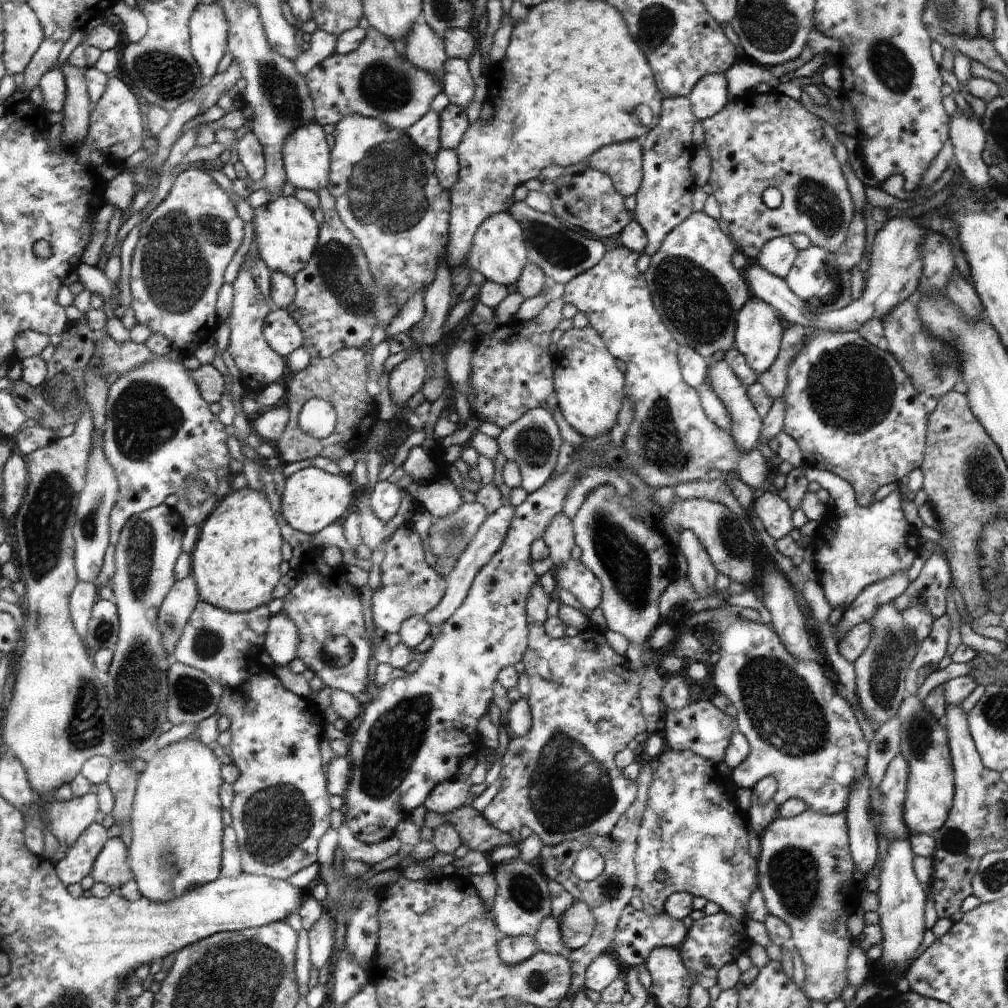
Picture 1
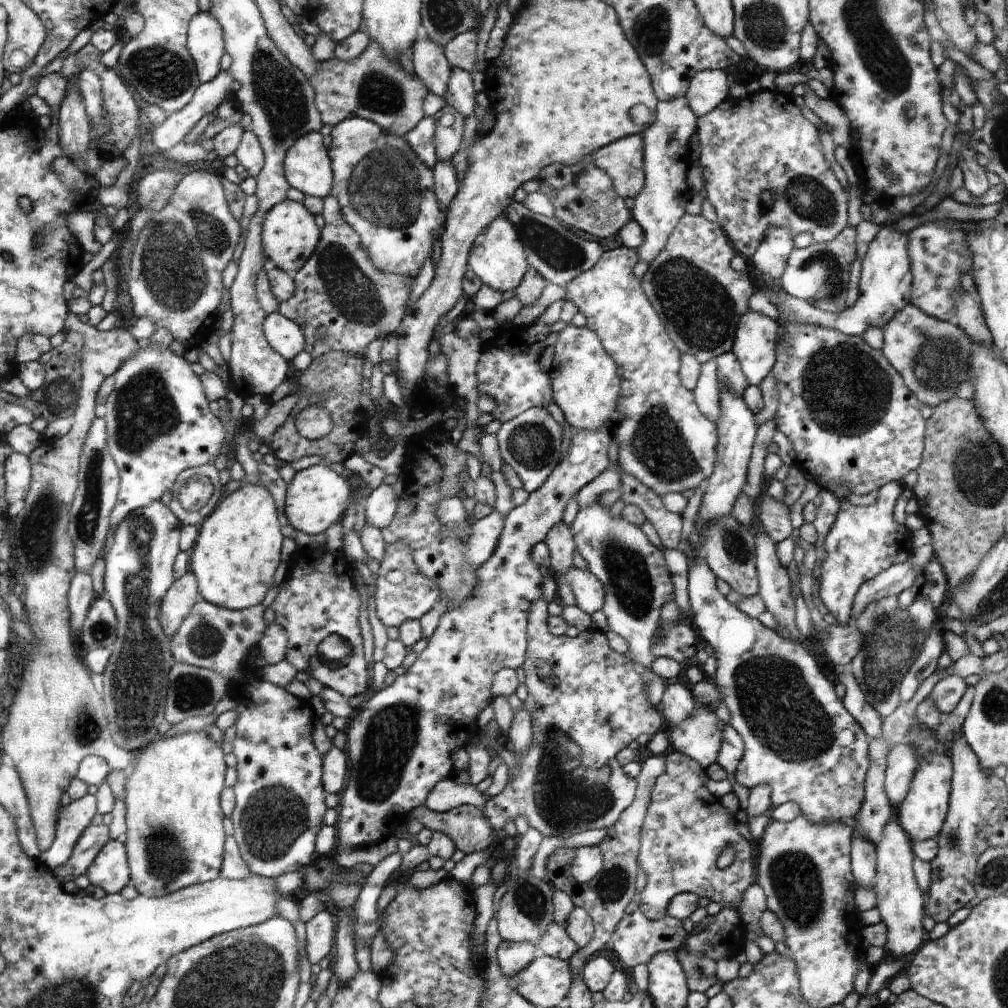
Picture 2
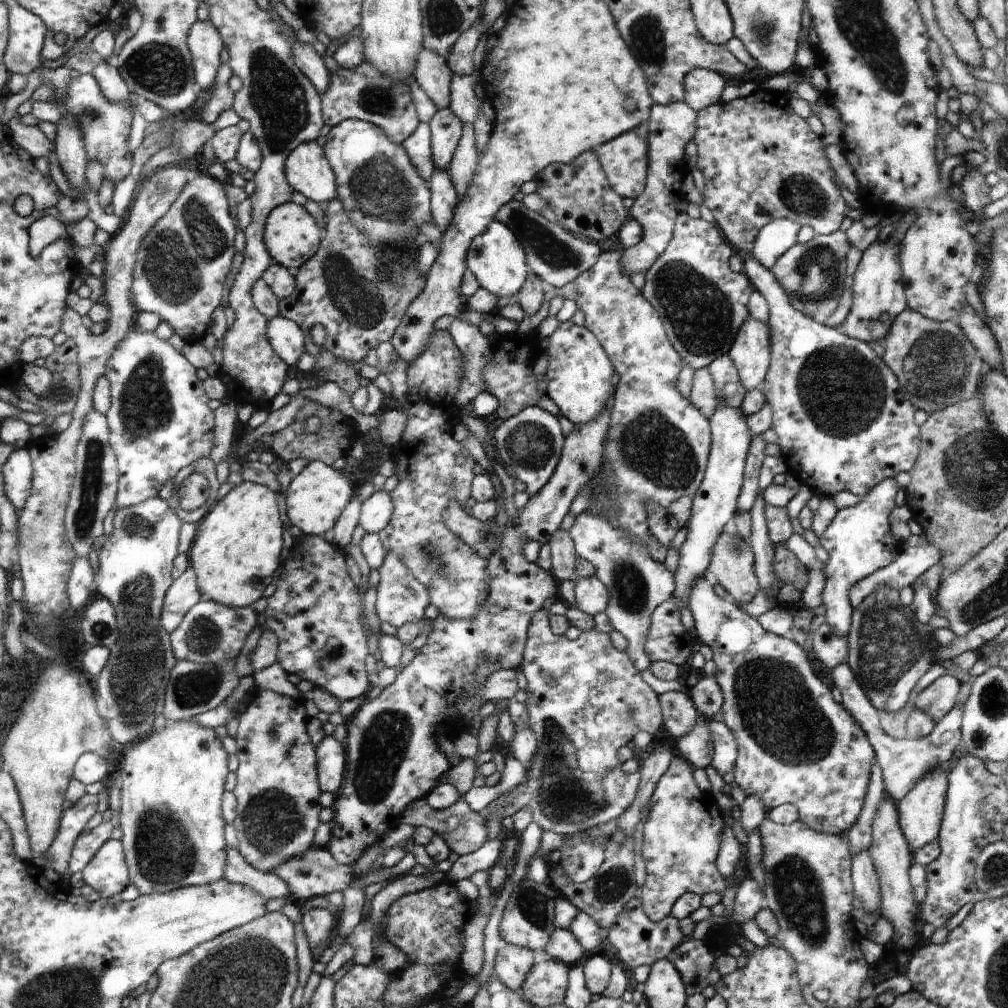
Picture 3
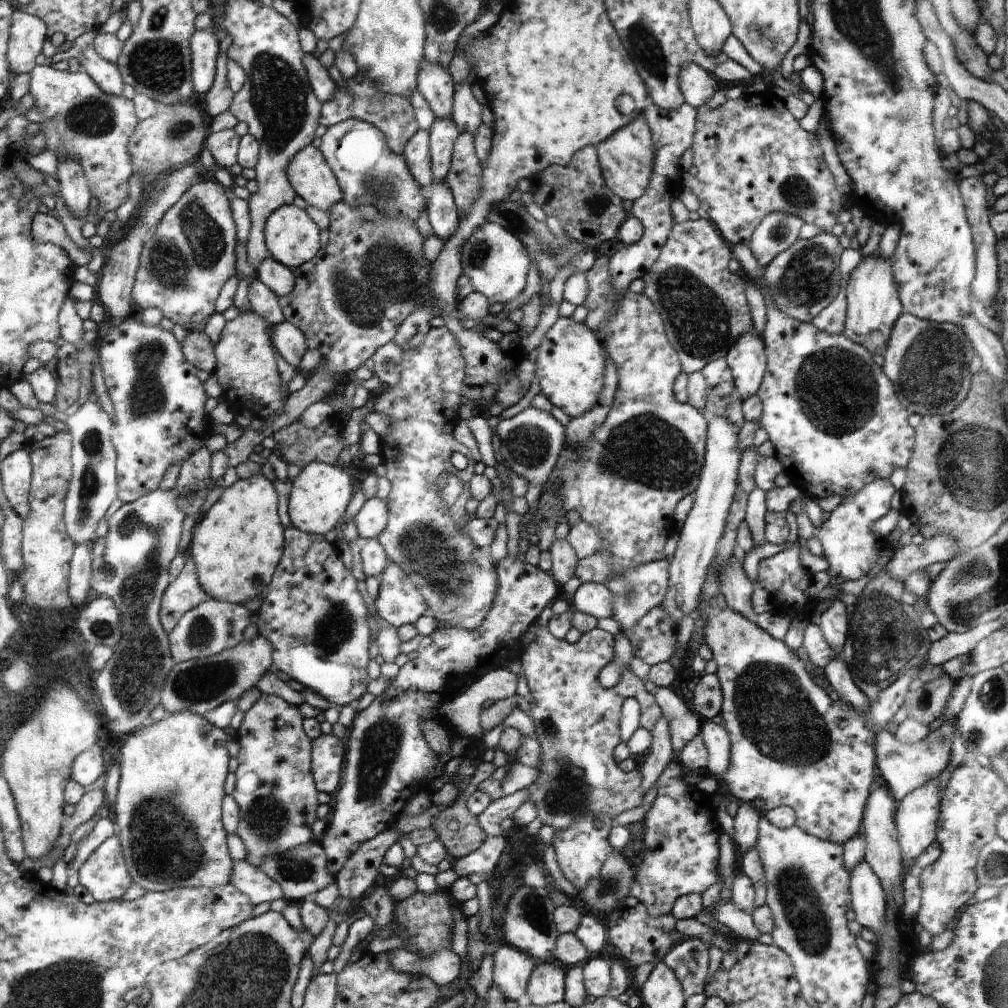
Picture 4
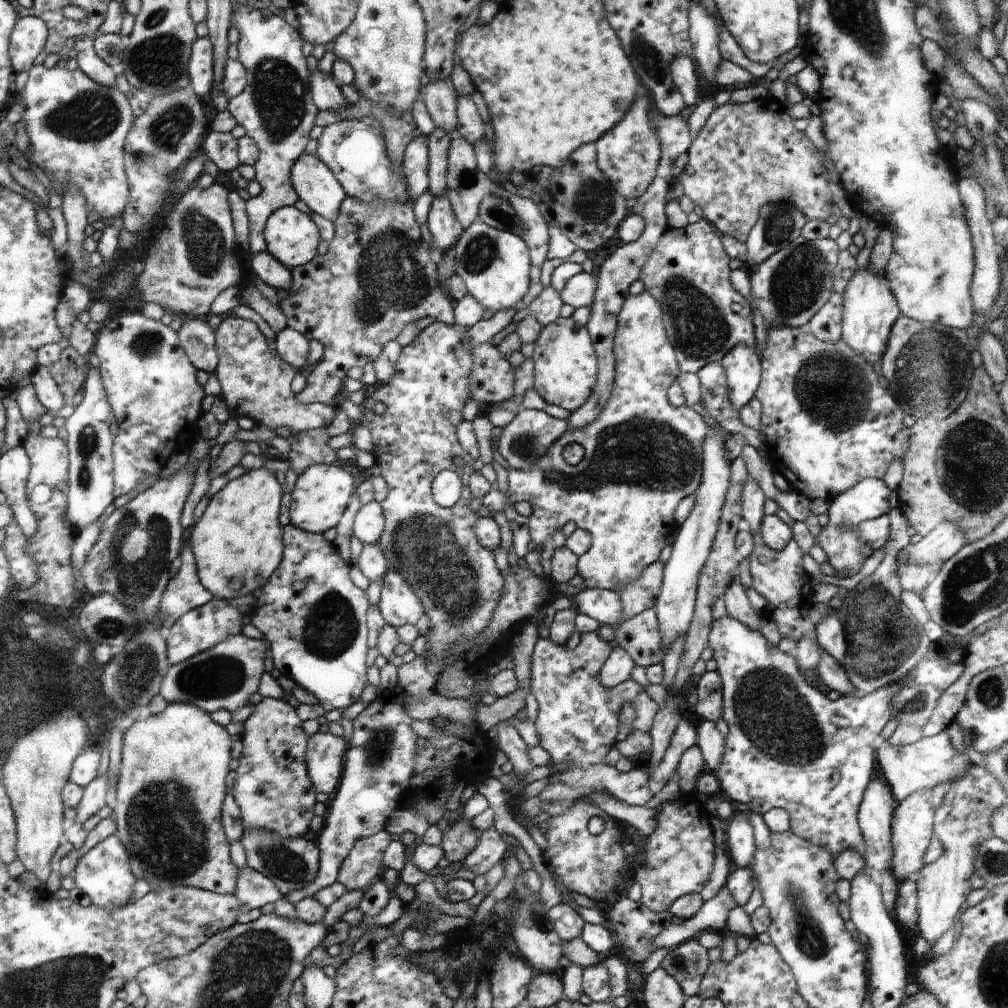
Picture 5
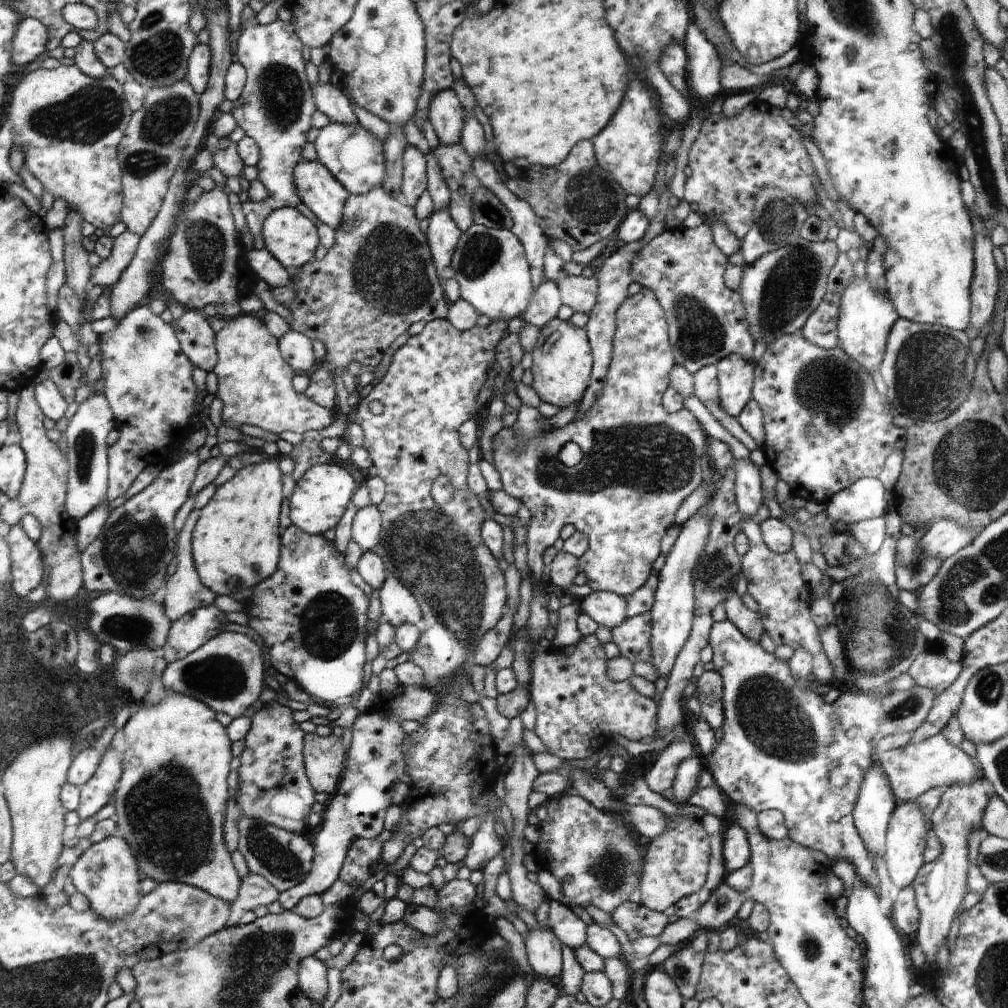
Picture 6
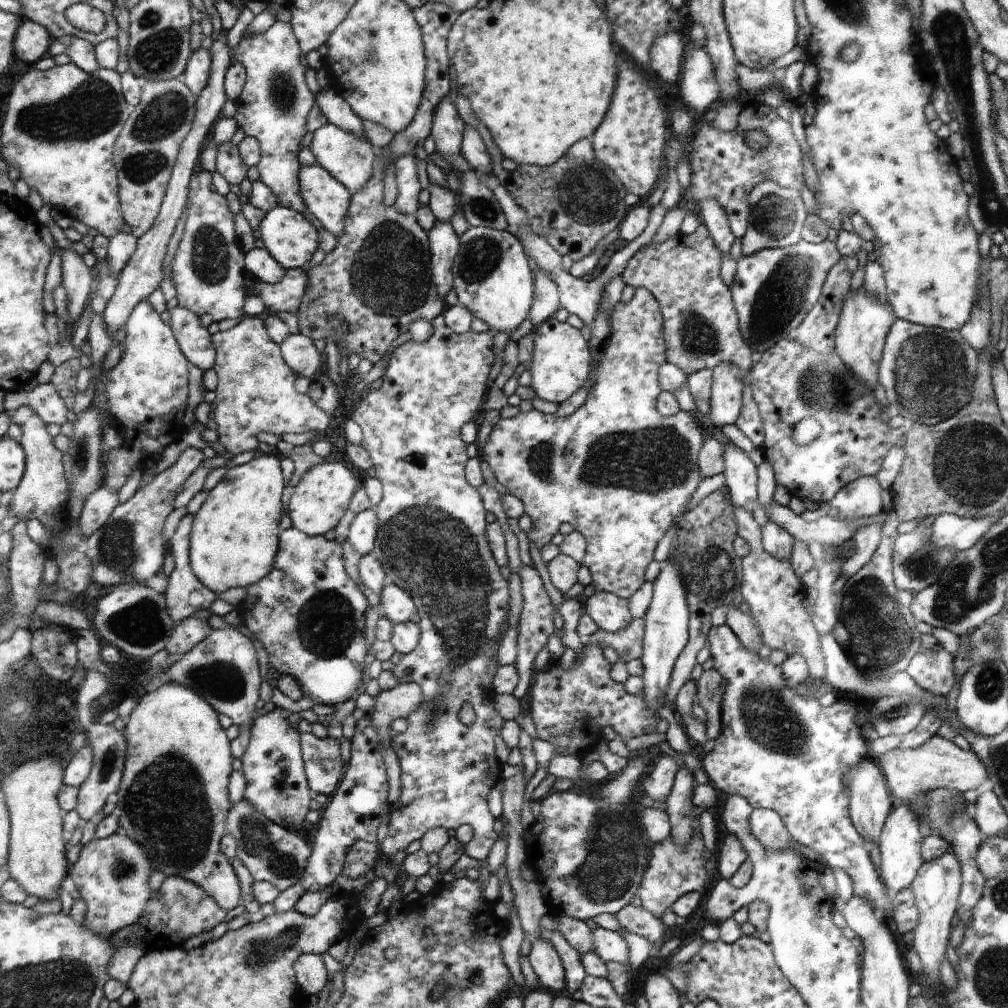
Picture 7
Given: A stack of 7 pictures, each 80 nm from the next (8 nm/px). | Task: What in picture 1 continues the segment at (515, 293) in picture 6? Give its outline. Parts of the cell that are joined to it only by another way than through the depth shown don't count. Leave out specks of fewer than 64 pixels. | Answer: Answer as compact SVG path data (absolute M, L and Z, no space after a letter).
M508 211L495 214L488 218L475 234L474 244L471 246L471 253L467 263L472 270L480 272L488 280L498 286L508 287L516 284L523 276L523 270L529 259L527 254L529 248L526 246L526 237L523 228L516 222L514 216Z

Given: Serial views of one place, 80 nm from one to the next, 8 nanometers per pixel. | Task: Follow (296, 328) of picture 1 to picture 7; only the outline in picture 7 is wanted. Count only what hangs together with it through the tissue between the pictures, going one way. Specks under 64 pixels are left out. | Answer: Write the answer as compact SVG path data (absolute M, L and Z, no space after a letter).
M290 333L281 344L283 358L299 376L314 380L325 367L323 353L317 350L312 338L300 333Z

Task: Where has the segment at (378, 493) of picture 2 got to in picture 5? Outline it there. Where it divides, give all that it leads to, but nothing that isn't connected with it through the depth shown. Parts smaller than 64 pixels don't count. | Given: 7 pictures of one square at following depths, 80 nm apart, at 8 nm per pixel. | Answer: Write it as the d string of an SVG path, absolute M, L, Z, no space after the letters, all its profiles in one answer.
M374 500L363 504L353 520L353 535L365 544L376 543L381 537L385 516L381 503Z

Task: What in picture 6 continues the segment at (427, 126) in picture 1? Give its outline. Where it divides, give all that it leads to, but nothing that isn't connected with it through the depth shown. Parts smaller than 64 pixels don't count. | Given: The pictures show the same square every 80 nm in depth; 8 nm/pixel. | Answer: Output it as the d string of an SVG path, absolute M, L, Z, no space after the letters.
M412 145L403 154L403 177L399 188L403 204L413 206L418 197L427 190L426 155Z

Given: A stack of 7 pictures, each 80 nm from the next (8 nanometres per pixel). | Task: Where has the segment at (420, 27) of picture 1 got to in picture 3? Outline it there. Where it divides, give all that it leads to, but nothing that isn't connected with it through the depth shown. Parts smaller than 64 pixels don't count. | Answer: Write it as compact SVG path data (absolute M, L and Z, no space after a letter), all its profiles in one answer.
M423 48L414 77L420 84L420 89L434 102L437 109L450 106L453 74L440 54Z

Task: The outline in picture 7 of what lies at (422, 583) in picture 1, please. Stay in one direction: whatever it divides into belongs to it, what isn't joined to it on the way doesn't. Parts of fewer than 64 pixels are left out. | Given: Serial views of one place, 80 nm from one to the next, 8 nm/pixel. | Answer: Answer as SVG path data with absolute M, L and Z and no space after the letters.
M387 582L379 596L382 616L390 620L393 625L403 622L419 624L422 620L414 599L403 587Z

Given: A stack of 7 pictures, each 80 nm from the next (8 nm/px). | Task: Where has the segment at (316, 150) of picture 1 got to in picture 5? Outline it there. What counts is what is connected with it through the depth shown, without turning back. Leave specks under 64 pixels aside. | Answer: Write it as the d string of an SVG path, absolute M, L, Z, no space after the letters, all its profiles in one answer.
M304 152L298 158L291 170L291 181L299 199L308 205L312 213L332 222L338 217L340 206L348 196L317 154Z

